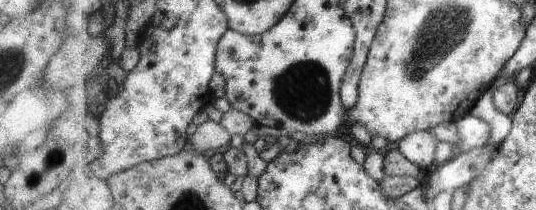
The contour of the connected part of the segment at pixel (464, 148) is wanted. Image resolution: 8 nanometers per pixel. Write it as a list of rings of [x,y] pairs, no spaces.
[[[468,114],[458,120],[456,124],[459,137],[456,146],[459,154],[484,147],[489,142],[491,129],[484,120]]]

